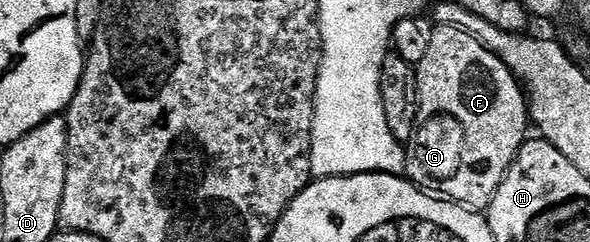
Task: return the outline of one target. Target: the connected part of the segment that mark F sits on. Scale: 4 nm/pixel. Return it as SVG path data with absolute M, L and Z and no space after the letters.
M435 25L430 32L424 62L416 67L418 96L426 96L426 108L450 108L450 112L454 112L454 116L458 116L458 120L466 124L466 160L462 160L462 172L458 172L458 176L454 176L454 180L446 184L446 198L475 210L489 209L500 182L506 177L506 171L528 139L526 93L499 56L492 54L481 42L458 27Z

